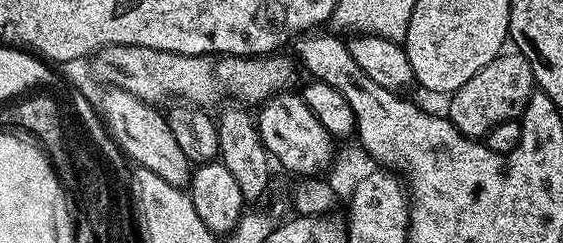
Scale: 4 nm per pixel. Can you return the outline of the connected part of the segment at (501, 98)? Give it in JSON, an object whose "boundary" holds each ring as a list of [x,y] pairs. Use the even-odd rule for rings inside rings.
{"boundary":[[[520,53],[512,54],[496,55],[487,61],[487,65],[483,65],[483,69],[479,69],[479,73],[475,73],[475,77],[471,77],[471,81],[467,81],[467,85],[448,96],[449,122],[454,123],[470,139],[480,140],[501,123],[520,120],[521,114],[527,109],[527,101],[535,90],[533,70]]]}

